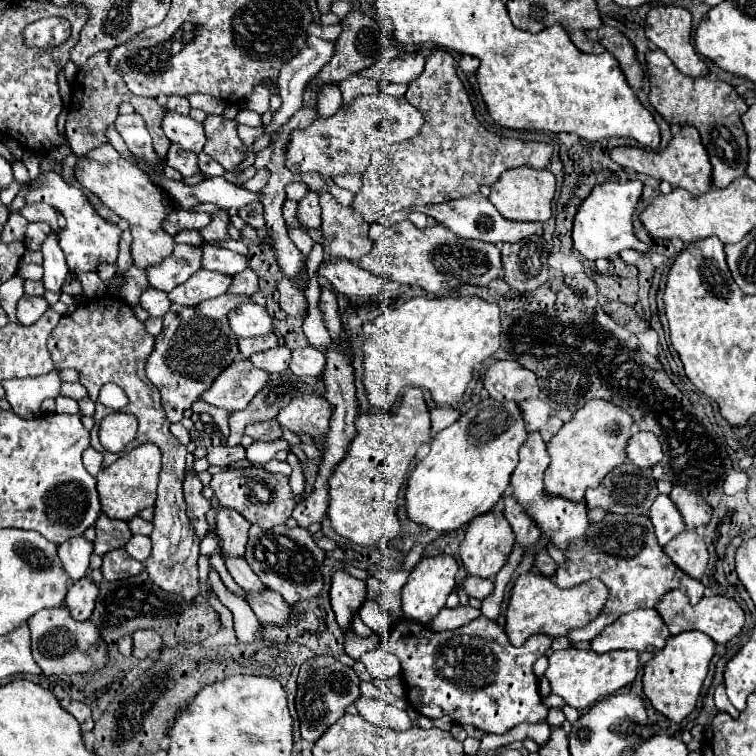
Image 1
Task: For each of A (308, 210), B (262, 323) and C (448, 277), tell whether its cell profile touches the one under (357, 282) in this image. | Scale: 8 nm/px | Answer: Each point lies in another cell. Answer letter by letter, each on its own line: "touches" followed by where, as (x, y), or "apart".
A: apart
B: apart
C: touches (371, 272)

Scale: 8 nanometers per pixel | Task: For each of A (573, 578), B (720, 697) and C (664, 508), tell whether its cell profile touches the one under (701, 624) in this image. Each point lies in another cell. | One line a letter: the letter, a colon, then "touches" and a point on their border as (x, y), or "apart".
A: touches (685, 592)
B: apart
C: apart

